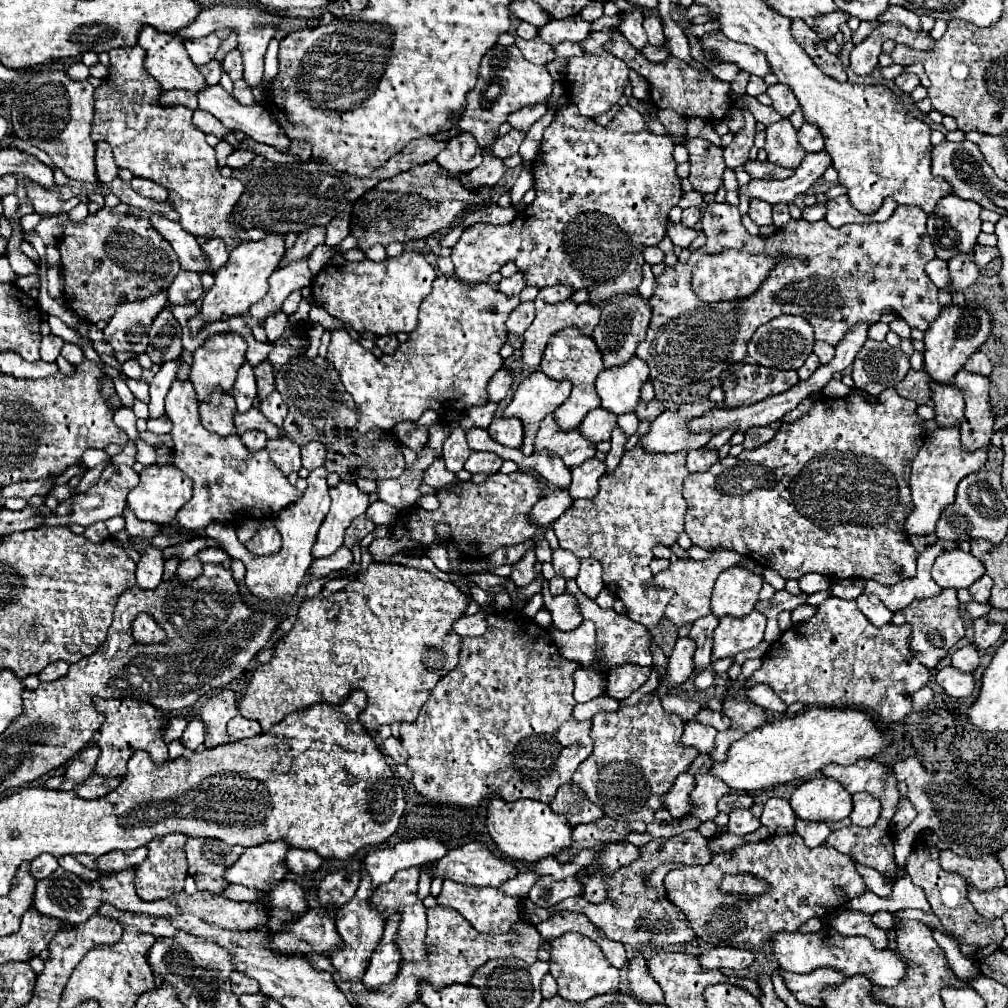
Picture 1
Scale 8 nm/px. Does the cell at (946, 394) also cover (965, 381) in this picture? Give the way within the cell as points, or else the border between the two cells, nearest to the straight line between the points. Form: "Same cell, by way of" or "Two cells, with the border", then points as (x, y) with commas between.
Two cells, with the border (952, 384), (954, 387), (957, 387), (963, 393), (964, 396), (965, 419), (962, 421), (961, 427), (959, 428)

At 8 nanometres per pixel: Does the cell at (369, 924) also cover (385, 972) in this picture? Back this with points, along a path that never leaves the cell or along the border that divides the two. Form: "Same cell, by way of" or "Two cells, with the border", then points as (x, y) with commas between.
Two cells, with the border (362, 980), (362, 977), (365, 975), (370, 957), (373, 955), (375, 948), (379, 945), (379, 942), (381, 941), (386, 921)

